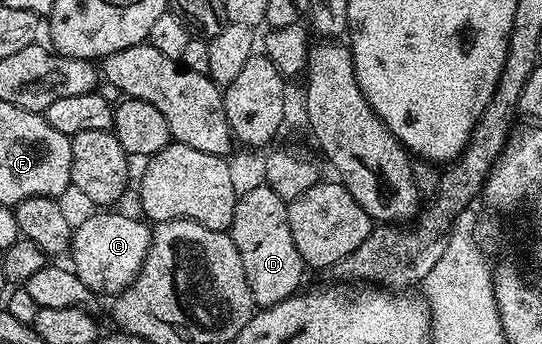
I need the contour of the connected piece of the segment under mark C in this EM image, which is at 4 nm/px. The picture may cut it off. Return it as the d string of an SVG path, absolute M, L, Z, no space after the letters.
M95 212L88 216L88 220L73 227L68 251L69 265L74 275L95 295L117 296L134 283L134 277L148 256L152 233L151 223L138 218L129 218L126 214Z

